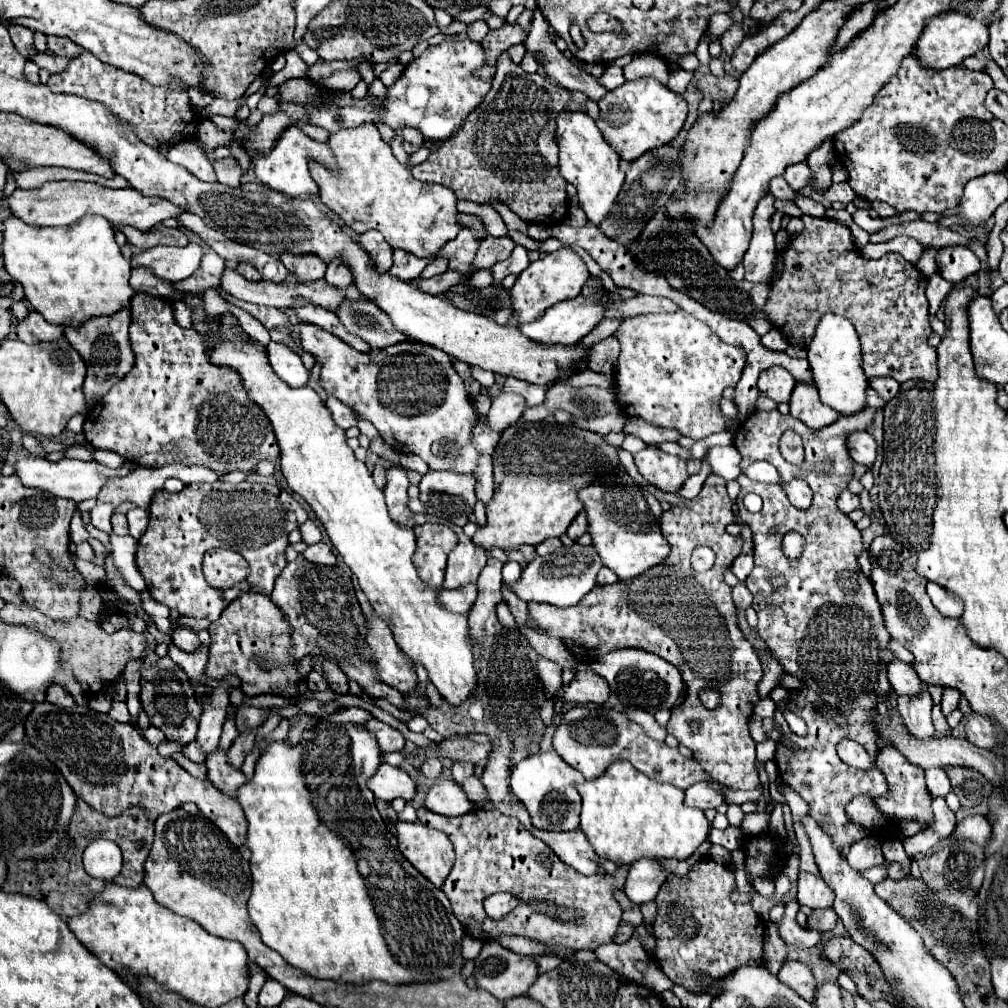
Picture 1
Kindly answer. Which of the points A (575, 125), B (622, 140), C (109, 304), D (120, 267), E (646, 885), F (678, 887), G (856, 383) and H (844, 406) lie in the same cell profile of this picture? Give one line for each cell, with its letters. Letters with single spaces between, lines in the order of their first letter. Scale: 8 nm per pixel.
A
B
C D
E
F
G H

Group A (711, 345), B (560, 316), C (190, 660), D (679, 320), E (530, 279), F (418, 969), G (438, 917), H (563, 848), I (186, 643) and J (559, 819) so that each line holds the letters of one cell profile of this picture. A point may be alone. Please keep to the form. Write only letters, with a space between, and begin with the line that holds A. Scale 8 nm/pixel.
A D
B
C
E
F G
H
I
J

